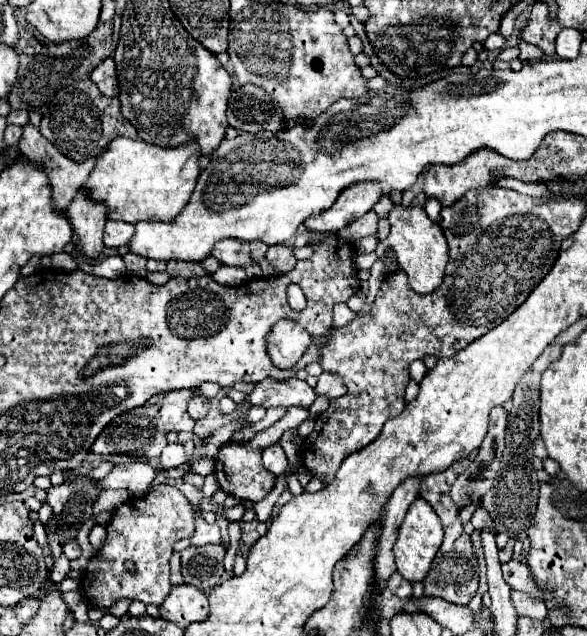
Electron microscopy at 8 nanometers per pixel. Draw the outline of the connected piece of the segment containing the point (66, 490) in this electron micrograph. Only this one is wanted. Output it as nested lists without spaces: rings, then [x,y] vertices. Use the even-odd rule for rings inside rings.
[[[76,477],[72,483],[50,487],[46,503],[52,505],[54,517],[48,527],[48,543],[54,557],[62,555],[64,541],[76,539],[78,529],[92,517],[94,501],[100,495],[100,485],[94,477]]]

